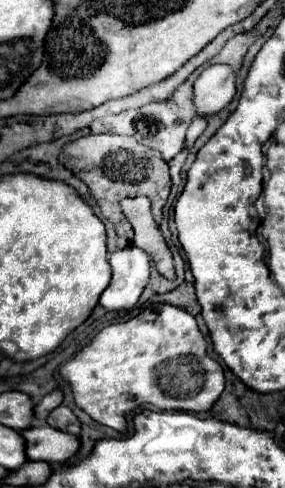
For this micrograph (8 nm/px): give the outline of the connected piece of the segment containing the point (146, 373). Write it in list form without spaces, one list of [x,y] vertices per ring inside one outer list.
[[[156,303],[146,307],[138,317],[104,327],[90,345],[86,345],[74,359],[60,367],[62,377],[70,383],[76,405],[94,421],[126,433],[126,413],[136,407],[136,401],[156,403],[164,411],[210,411],[226,387],[224,371],[218,361],[206,353],[206,341],[198,329],[196,319],[180,307]]]

